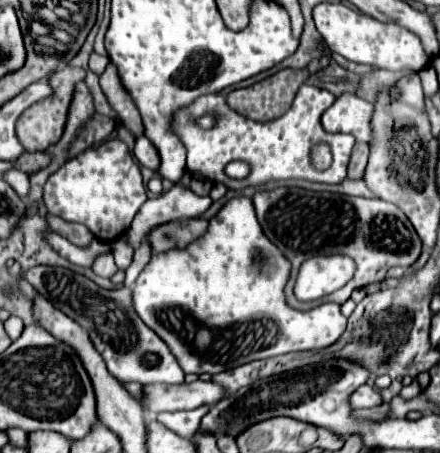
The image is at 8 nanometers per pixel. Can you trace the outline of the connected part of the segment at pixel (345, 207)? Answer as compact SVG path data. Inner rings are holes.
M277 187L259 193L259 225L263 233L283 251L291 261L291 275L297 277L297 269L307 257L343 253L357 263L355 277L337 293L325 295L313 303L345 303L355 289L367 287L373 281L383 281L391 267L411 267L421 255L421 239L415 233L411 221L393 205L381 199L349 197L329 191L307 191Z

